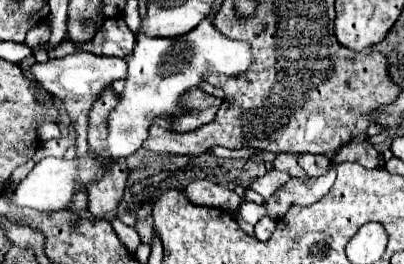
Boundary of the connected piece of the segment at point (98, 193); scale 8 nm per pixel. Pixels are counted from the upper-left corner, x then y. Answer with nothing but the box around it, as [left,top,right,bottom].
[88,160,128,220]

